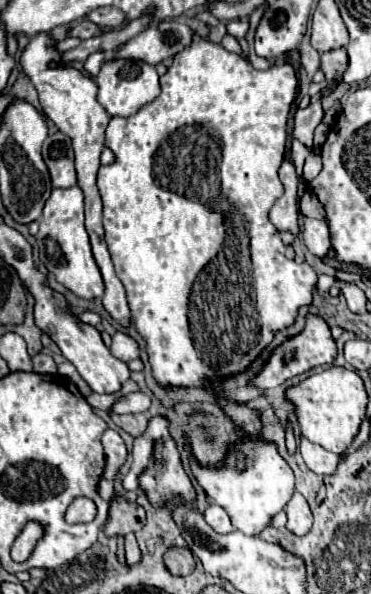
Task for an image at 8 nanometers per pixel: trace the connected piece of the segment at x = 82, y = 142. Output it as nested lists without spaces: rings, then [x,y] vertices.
[[[37,34],[29,46],[23,50],[21,56],[21,66],[27,72],[27,76],[31,78],[31,82],[35,84],[37,92],[39,92],[39,102],[43,112],[47,114],[47,118],[51,118],[55,122],[55,126],[71,138],[73,142],[73,150],[75,150],[75,166],[77,166],[77,180],[79,180],[79,188],[85,194],[85,226],[87,226],[87,234],[91,238],[91,248],[93,248],[93,256],[95,262],[103,274],[105,280],[105,296],[103,296],[103,306],[109,312],[109,316],[119,322],[121,326],[131,326],[131,312],[125,300],[125,288],[121,284],[121,280],[115,276],[113,270],[113,262],[105,244],[105,234],[103,234],[103,202],[99,196],[99,188],[97,188],[97,170],[101,166],[101,152],[105,148],[105,128],[111,120],[111,116],[107,114],[107,110],[97,102],[97,84],[95,80],[83,76],[81,72],[77,72],[75,68],[49,68],[49,60],[57,60],[57,56],[61,56],[53,44],[49,34]]]

